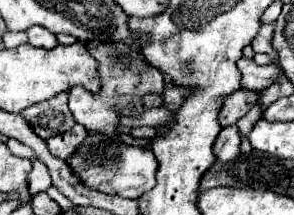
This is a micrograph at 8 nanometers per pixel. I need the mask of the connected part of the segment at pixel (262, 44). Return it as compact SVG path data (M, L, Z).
M263 24L259 34L253 38L251 46L255 52L265 52L271 56L273 62L277 62L277 52L273 50L273 44L271 44L271 38L273 38L273 26L271 24Z

